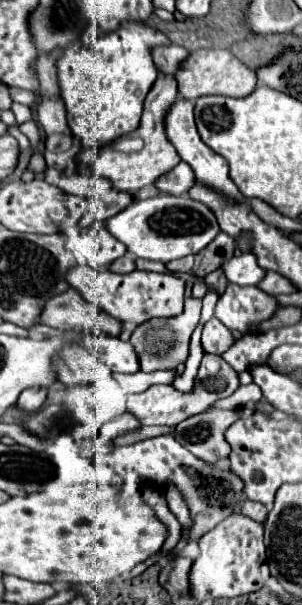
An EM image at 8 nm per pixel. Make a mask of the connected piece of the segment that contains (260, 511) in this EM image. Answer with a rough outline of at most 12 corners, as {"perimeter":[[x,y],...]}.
{"perimeter":[[244,502],[242,512],[256,520],[264,522],[268,508],[260,502]]}

